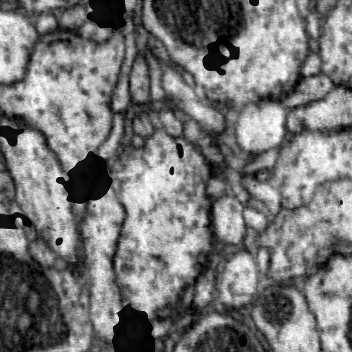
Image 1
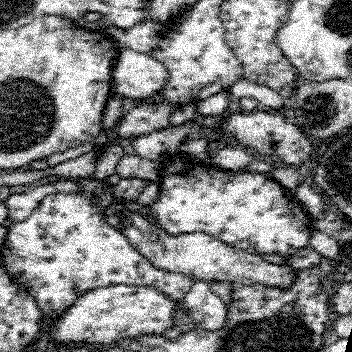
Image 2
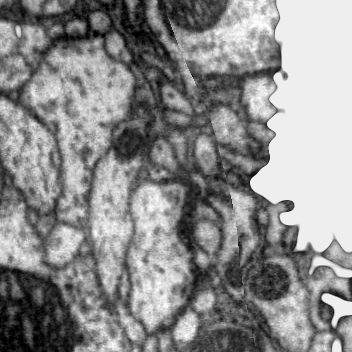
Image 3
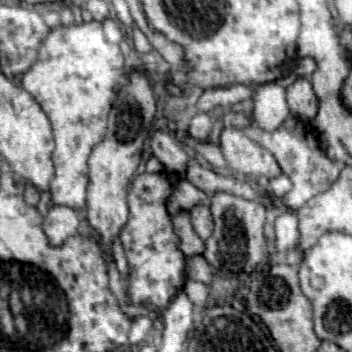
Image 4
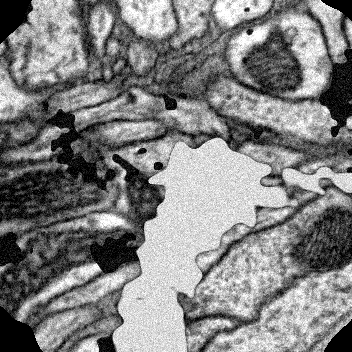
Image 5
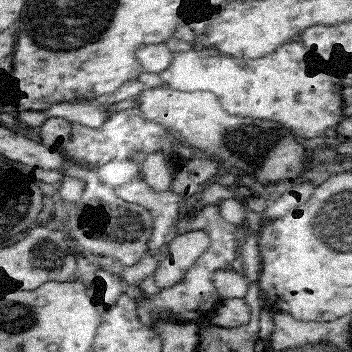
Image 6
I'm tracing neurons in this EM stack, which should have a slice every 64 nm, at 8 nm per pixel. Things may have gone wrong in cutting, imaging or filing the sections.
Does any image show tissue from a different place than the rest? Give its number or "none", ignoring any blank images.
5

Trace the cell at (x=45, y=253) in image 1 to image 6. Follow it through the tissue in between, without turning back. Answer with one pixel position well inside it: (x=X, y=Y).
(x=154, y=58)

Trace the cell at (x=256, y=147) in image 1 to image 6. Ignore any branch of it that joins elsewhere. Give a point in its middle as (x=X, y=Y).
(x=227, y=284)

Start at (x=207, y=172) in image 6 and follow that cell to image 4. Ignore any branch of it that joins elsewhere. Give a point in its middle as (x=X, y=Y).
(x=164, y=145)

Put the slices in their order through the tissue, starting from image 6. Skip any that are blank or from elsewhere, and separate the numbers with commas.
6, 4, 3, 2, 1

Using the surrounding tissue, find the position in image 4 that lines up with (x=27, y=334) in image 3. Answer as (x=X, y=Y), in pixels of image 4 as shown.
(x=23, y=321)

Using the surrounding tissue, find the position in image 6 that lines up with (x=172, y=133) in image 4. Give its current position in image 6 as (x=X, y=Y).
(x=219, y=179)

